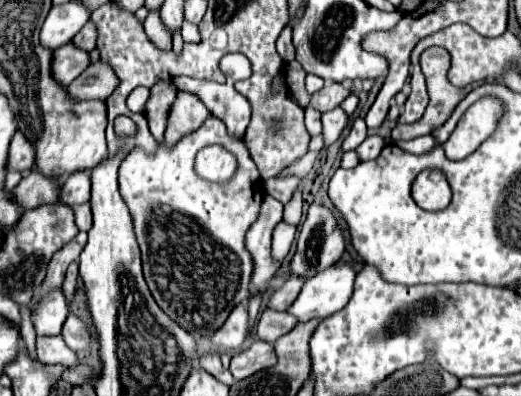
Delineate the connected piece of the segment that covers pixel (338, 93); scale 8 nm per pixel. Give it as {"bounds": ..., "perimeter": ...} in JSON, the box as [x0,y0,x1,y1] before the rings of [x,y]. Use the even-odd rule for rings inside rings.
{"bounds":[308,84,350,112],"perimeter":[[[330,84],[330,86],[324,86],[320,92],[312,94],[310,96],[310,102],[308,106],[314,108],[314,110],[320,110],[320,112],[328,112],[336,106],[340,106],[340,102],[350,94],[350,88],[346,84]]]}

